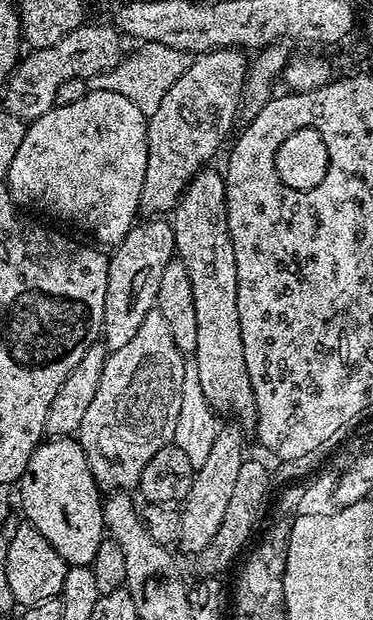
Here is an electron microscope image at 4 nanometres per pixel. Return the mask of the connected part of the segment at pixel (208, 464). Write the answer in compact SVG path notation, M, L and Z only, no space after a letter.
M220 425L217 440L213 440L209 457L205 460L205 464L201 464L196 469L193 484L186 496L183 497L179 513L179 540L177 543L180 555L183 553L198 556L210 544L213 536L217 536L217 532L221 528L221 519L225 517L237 475L241 464L245 461L245 454L243 454L244 431L238 425L230 425Z

